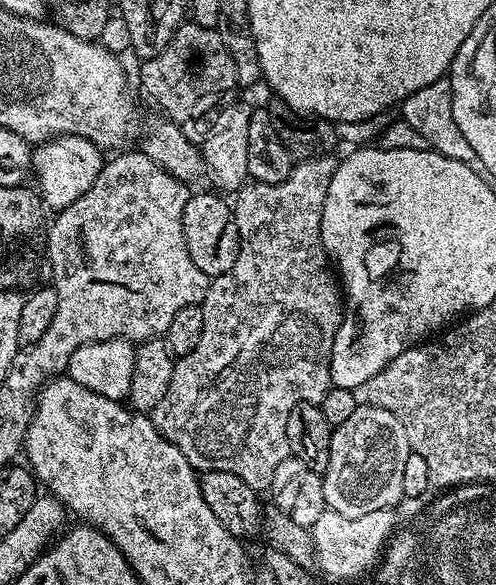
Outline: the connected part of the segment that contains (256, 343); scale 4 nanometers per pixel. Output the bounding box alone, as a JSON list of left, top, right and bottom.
[151,155,343,492]

